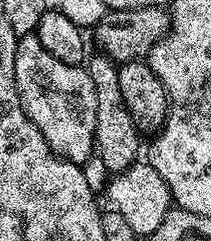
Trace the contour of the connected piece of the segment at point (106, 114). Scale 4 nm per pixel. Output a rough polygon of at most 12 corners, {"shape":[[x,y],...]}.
{"shape":[[90,55],[95,156],[118,174],[143,136],[119,90],[118,61]]}

